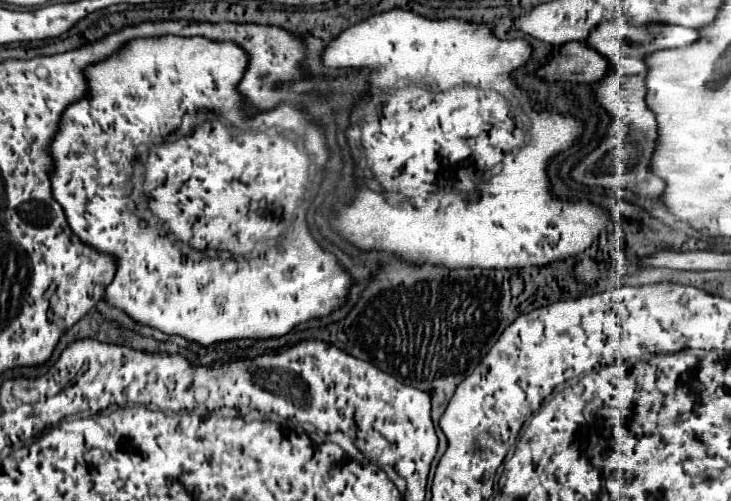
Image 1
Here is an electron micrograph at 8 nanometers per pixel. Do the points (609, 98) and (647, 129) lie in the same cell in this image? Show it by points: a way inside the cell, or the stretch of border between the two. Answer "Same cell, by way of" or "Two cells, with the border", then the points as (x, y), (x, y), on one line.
Same cell, by way of (637, 106)

